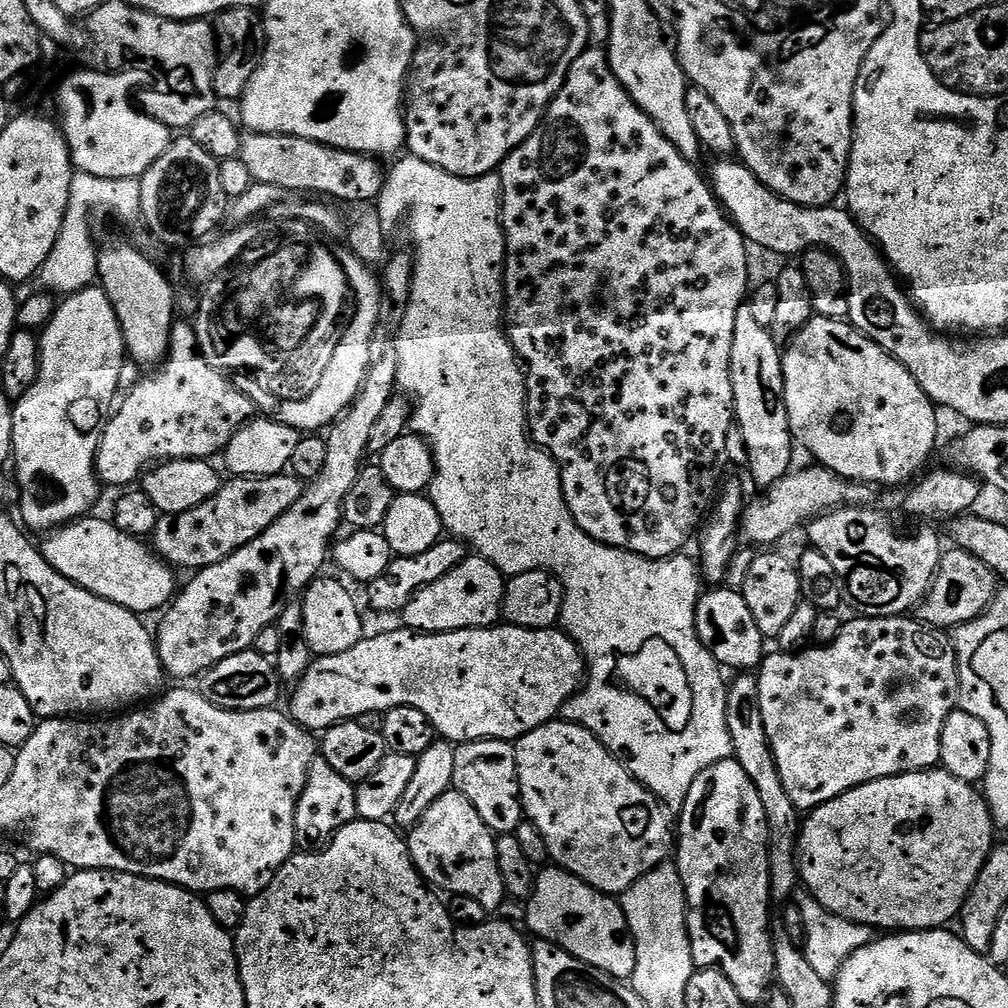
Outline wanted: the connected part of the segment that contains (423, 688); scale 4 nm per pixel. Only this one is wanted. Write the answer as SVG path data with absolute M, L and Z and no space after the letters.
M504 622L491 628L453 632L413 632L407 626L399 627L393 632L369 635L358 646L350 646L350 650L337 656L315 657L292 688L292 719L313 734L323 734L344 720L359 721L362 714L410 706L422 710L432 724L433 733L453 745L472 740L515 742L530 730L557 719L566 701L580 691L586 676L579 646L556 626L516 628Z

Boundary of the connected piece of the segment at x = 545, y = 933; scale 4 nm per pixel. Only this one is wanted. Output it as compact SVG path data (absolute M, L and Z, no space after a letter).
M548 866L537 875L536 885L532 887L526 907L527 931L532 931L533 937L549 940L566 950L566 954L574 954L574 958L610 974L615 980L631 981L636 947L626 922L626 914L620 909L619 899L591 888L559 866Z

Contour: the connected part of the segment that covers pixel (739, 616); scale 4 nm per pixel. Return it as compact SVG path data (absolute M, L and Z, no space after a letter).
M716 586L711 590L705 591L700 597L698 606L696 607L696 629L698 630L698 638L702 642L702 646L708 648L709 654L716 659L716 663L728 668L740 668L736 670L756 670L759 669L760 663L766 655L766 637L762 634L762 630L758 630L758 626L754 622L754 614L750 614L750 606L746 606L746 598L743 591L736 592L729 586Z

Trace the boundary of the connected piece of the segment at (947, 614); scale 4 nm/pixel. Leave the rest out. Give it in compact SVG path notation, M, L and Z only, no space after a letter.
M949 547L940 558L940 569L932 579L930 590L918 605L918 616L923 623L941 630L955 630L966 622L978 618L994 602L998 591L998 581L994 570L986 562L976 558L966 550Z

